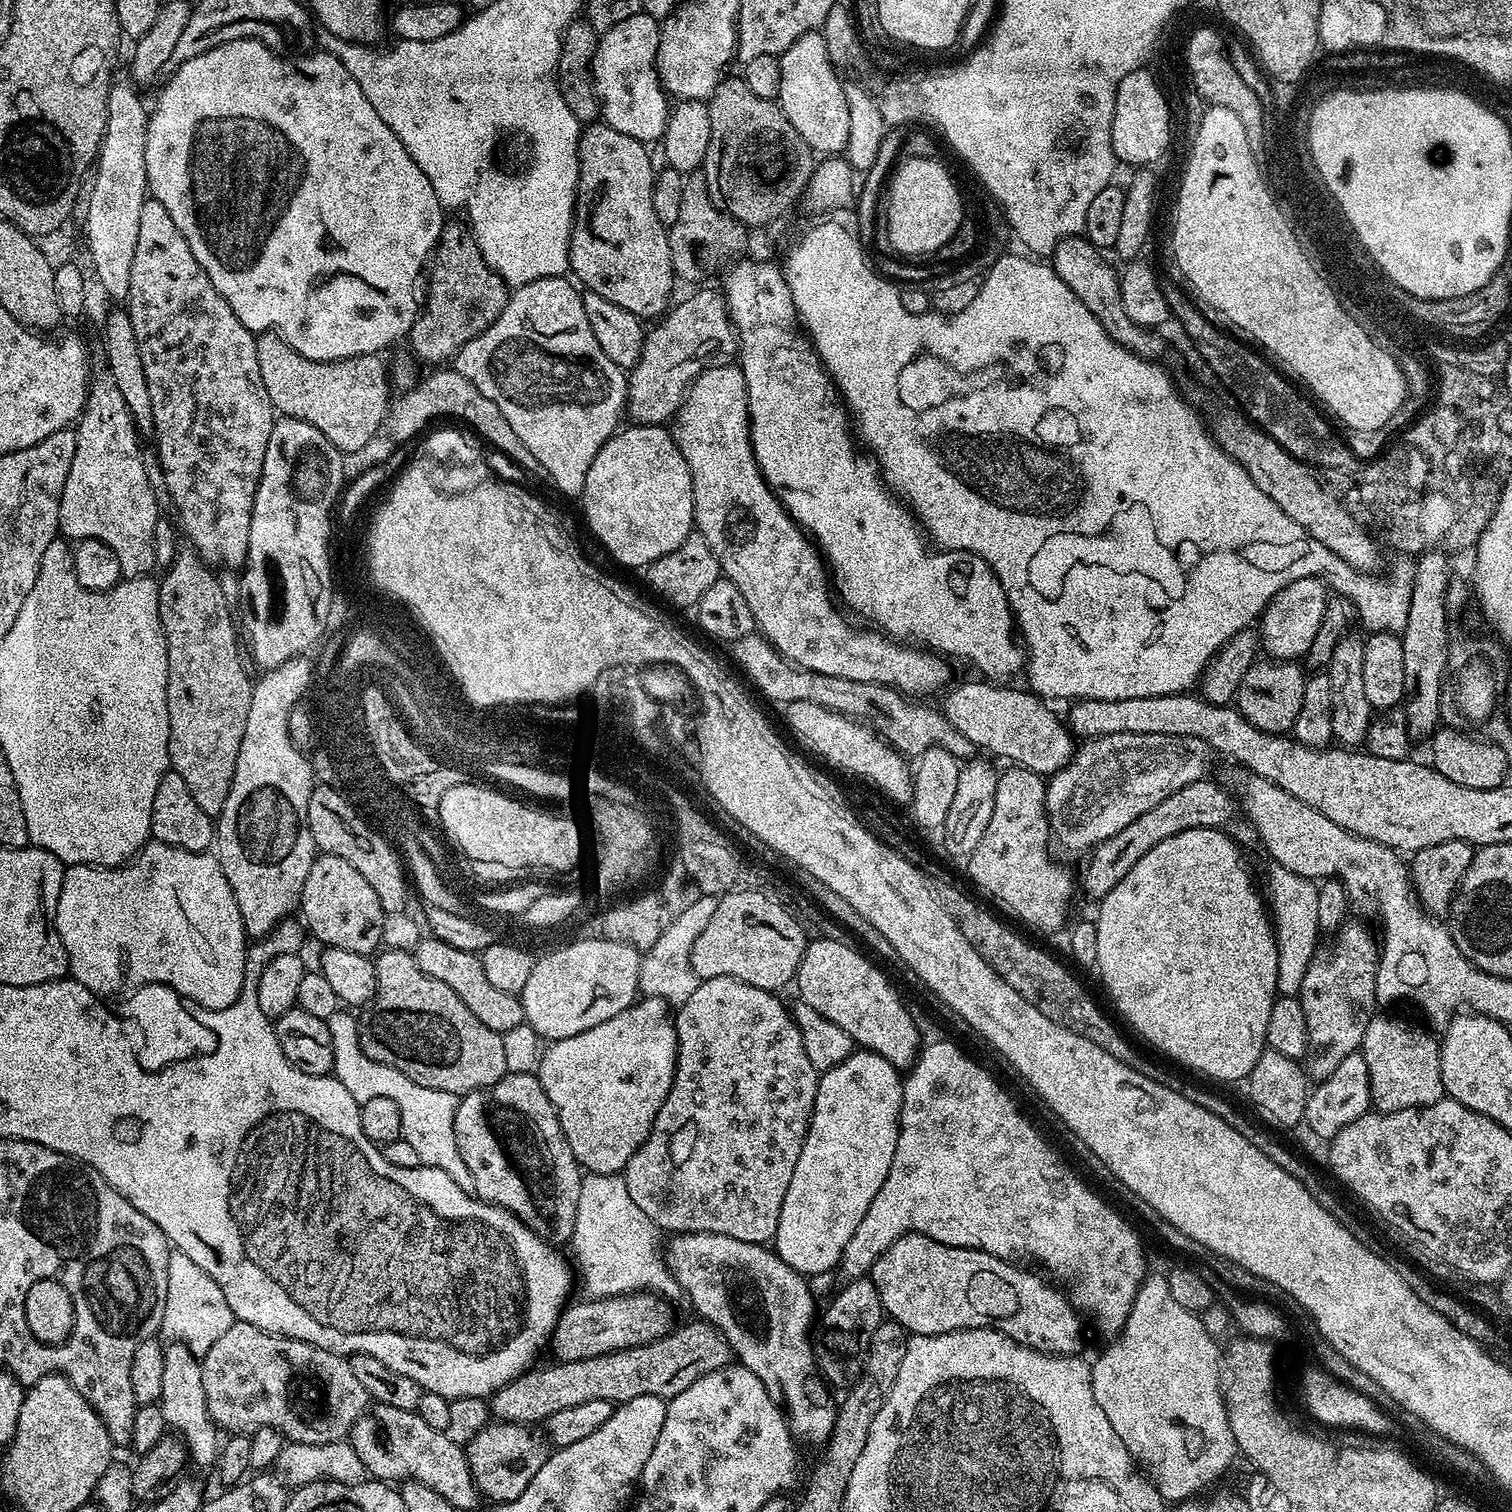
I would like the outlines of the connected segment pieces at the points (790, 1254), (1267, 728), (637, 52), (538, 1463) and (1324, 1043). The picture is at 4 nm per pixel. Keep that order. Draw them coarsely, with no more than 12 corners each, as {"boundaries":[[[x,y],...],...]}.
{"boundaries":[[[853,1051],[819,1077],[774,1251],[835,1269],[898,1146],[904,1085]],[[1261,659],[1235,707],[1258,730],[1291,733],[1306,672]],[[643,10],[597,39],[603,123],[663,137],[669,97],[656,73],[659,19]],[[490,1422],[468,1443],[483,1497],[518,1498],[550,1455],[526,1424]],[[1345,922],[1298,999],[1309,1081],[1360,1051],[1377,1011],[1377,937]]]}

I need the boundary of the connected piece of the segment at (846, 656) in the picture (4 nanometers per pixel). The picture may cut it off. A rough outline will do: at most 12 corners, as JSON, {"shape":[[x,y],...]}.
{"shape":[[716,362],[671,434],[695,531],[759,635],[805,672],[947,689],[945,657],[863,632],[754,458]]}

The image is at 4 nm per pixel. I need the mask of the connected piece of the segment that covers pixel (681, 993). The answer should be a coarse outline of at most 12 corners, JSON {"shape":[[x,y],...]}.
{"shape":[[701,895],[643,955],[639,991],[672,1006],[697,990],[690,954],[717,909]]}

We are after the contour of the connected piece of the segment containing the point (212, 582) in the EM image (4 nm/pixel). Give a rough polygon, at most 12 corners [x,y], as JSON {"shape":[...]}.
{"shape":[[221,577],[160,585],[171,771],[219,817],[254,687]]}

